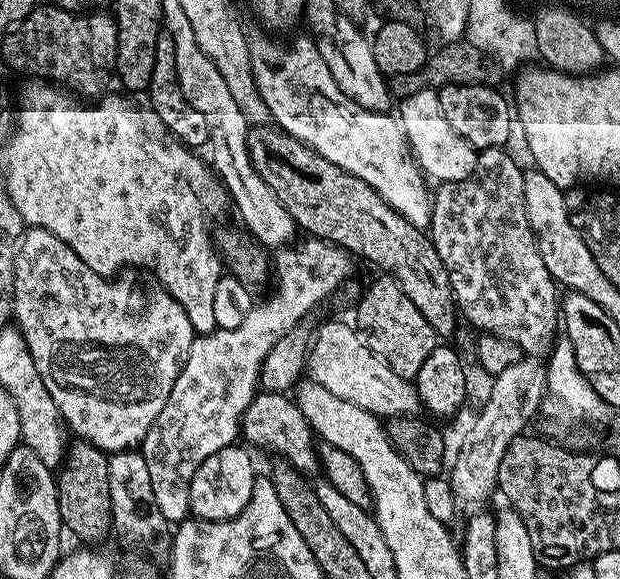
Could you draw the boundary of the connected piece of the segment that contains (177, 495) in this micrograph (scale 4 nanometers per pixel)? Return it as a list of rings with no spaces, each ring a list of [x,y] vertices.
[[[303,238],[290,246],[284,246],[274,253],[273,276],[275,272],[275,289],[268,300],[260,299],[241,326],[233,330],[216,328],[214,332],[196,335],[187,361],[179,371],[177,382],[173,382],[173,390],[169,394],[169,402],[157,414],[149,434],[144,438],[141,451],[145,463],[149,466],[149,478],[153,481],[153,494],[157,497],[157,506],[161,514],[169,522],[182,522],[192,515],[191,510],[191,479],[193,474],[217,450],[232,447],[240,439],[245,410],[253,402],[259,388],[261,366],[269,354],[269,350],[279,340],[284,339],[291,331],[318,306],[327,300],[347,280],[351,272],[353,257],[344,248],[339,248],[327,240]]]

